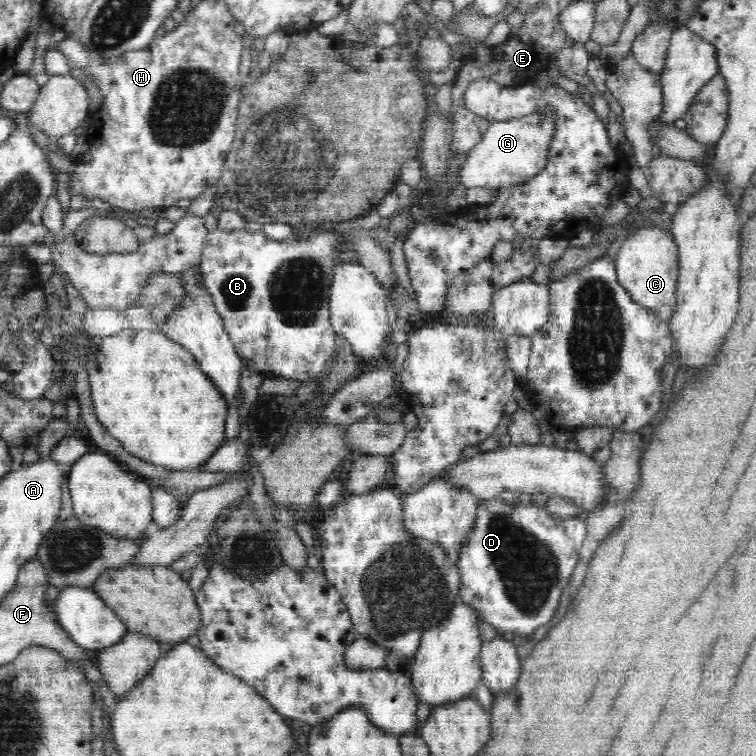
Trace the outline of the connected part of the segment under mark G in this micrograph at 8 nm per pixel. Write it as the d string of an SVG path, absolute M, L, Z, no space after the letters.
M551 110L528 114L524 118L490 122L482 140L460 164L458 182L466 188L482 186L495 190L523 186L547 165L548 149L554 133L555 114Z

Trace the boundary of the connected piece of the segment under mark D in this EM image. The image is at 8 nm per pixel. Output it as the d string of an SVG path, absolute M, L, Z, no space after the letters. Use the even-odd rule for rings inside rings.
M500 496L479 502L476 521L475 528L460 546L458 554L457 566L461 578L458 599L472 607L480 620L495 626L500 634L510 637L518 633L529 638L536 628L554 618L562 592L578 562L579 550L586 536L586 524L577 516L565 519L553 517L546 507L523 506L520 501L516 505L508 505Z

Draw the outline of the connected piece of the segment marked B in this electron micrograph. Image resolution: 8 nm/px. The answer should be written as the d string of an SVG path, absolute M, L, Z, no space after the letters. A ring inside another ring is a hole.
M244 227L230 231L216 229L207 234L200 264L200 268L202 268L202 273L204 274L206 289L211 293L211 299L216 306L216 311L220 314L224 328L234 343L234 347L236 347L235 351L242 358L248 358L254 364L256 370L270 372L270 376L276 374L276 376L283 377L284 379L308 382L316 380L316 376L319 376L320 372L323 372L324 368L327 368L327 362L332 358L332 352L335 350L334 340L336 340L337 334L334 334L334 329L330 328L330 306L329 298L326 298L326 294L329 296L330 288L332 288L332 278L335 275L336 262L340 262L340 255L336 256L336 252L340 250L340 246L342 244L340 244L338 236L332 234L332 232L316 234L316 236L308 238L308 240L298 240L298 238L292 240L289 237L288 239L284 239L284 242L268 238L261 230L250 232L246 231Z

